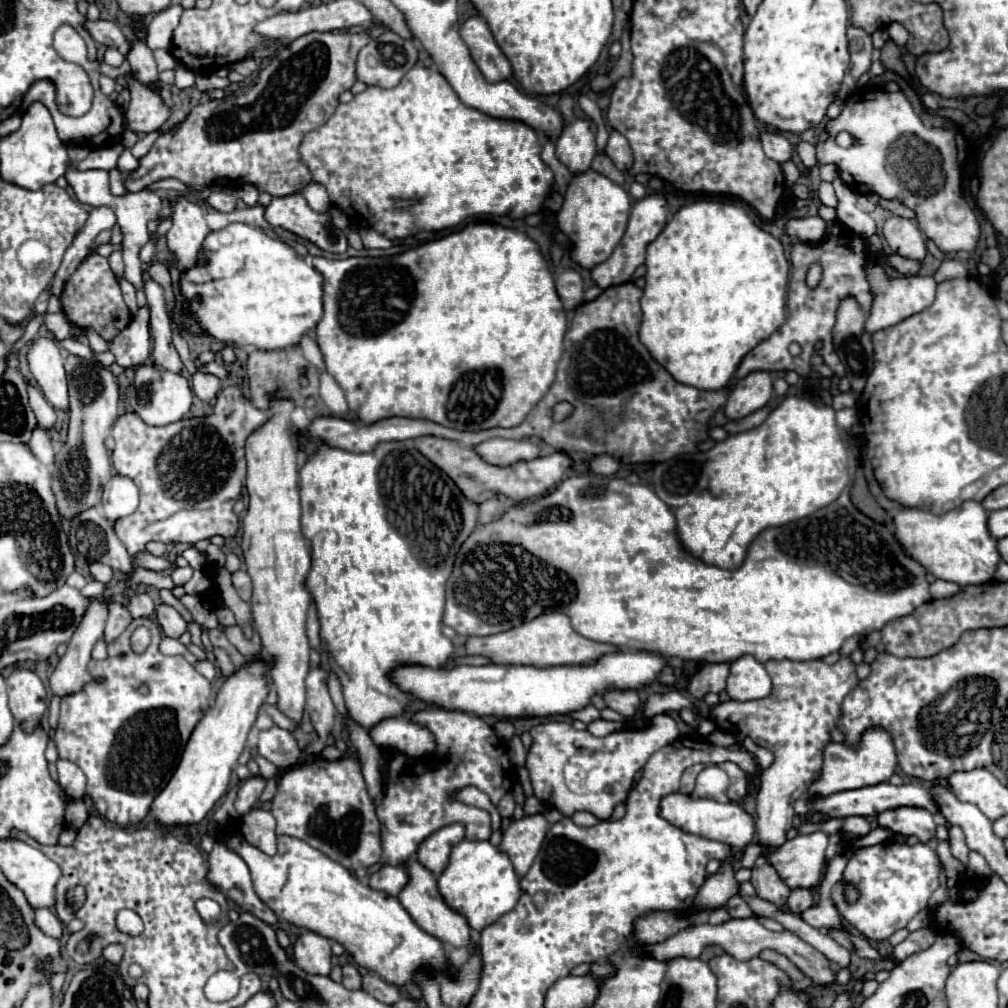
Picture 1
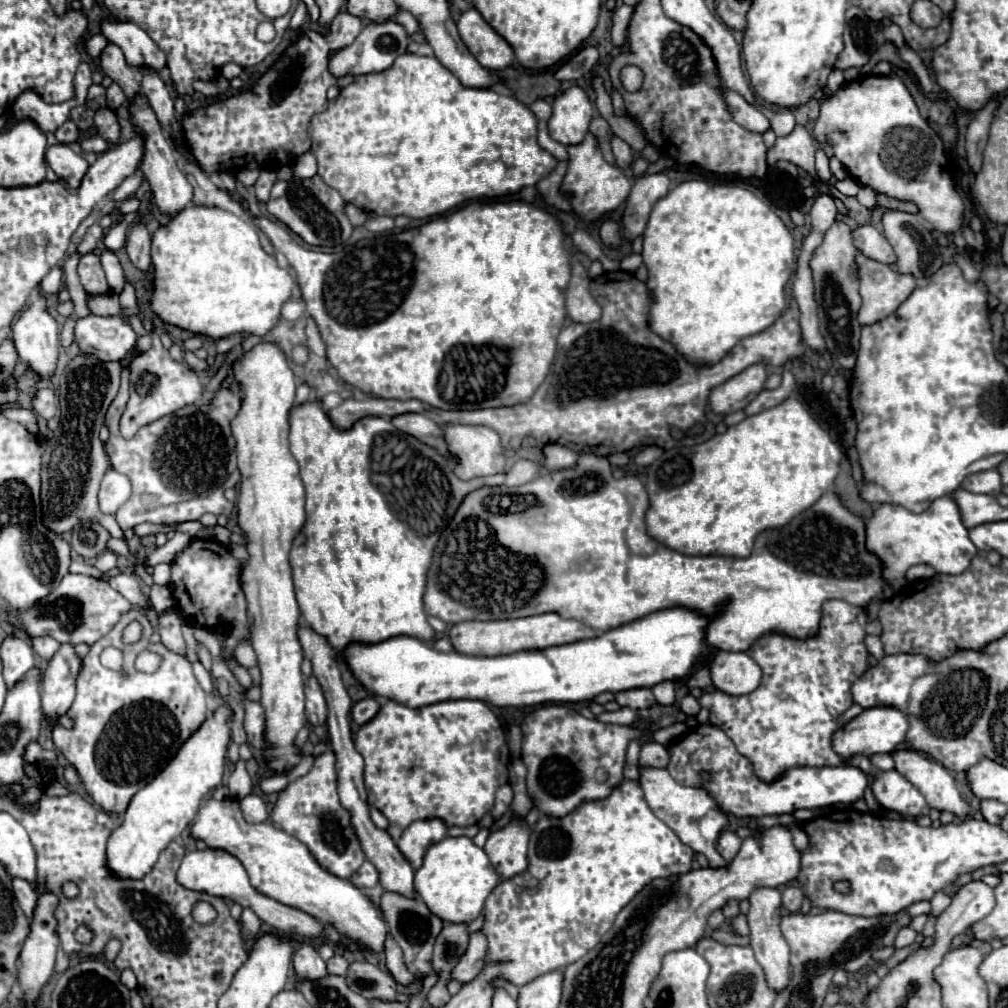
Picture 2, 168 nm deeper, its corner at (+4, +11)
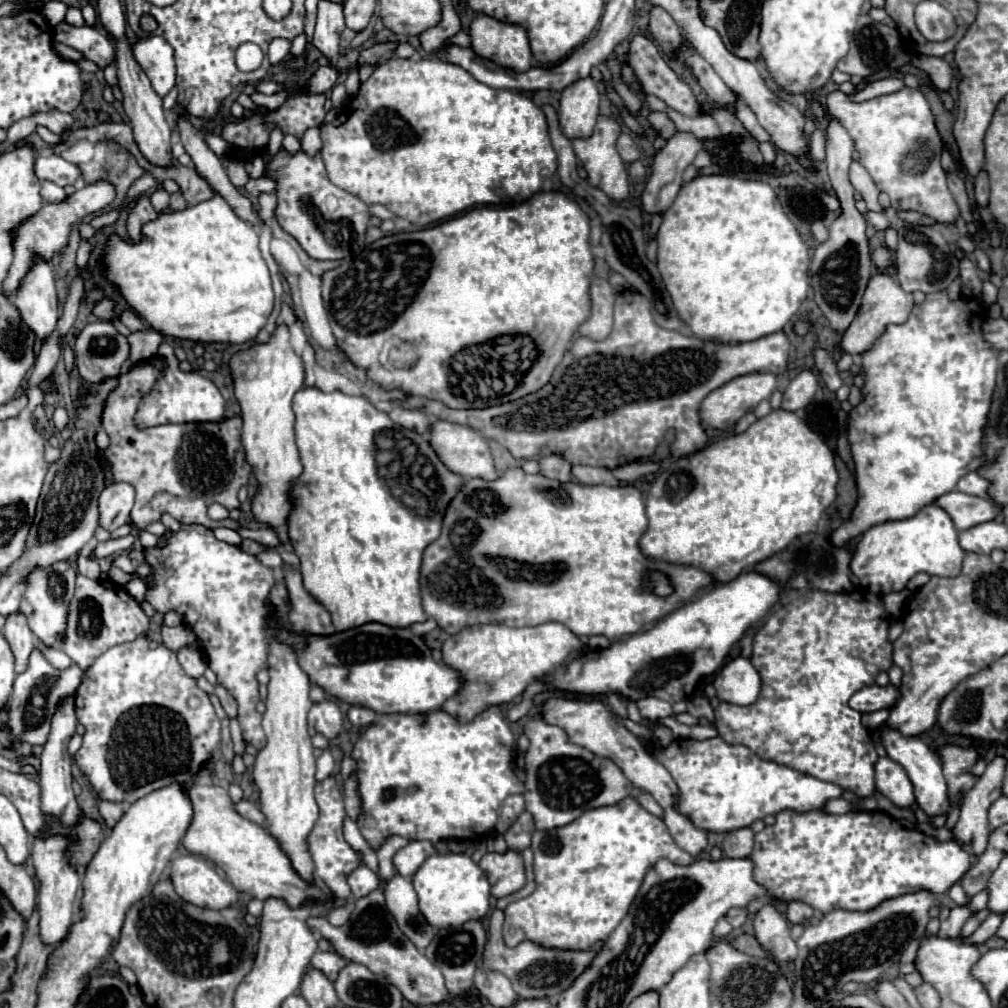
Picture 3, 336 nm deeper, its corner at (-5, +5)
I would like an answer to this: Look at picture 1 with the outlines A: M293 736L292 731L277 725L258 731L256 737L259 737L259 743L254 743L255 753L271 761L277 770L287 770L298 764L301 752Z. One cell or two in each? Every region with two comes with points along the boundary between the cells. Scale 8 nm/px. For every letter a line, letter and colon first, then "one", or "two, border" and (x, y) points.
A: one

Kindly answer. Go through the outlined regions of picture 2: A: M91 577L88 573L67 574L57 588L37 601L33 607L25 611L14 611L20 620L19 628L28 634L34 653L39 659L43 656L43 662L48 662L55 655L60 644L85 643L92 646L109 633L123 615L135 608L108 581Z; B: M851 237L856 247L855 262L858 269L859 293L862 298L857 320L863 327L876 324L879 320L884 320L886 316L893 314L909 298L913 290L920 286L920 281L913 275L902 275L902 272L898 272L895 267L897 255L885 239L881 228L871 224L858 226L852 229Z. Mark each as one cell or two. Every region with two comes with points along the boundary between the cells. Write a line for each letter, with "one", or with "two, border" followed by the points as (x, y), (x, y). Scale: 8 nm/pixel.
A: two, border (30, 639), (32, 637), (49, 635), (60, 643)
B: two, border (856, 249), (860, 249), (869, 257), (894, 266)

